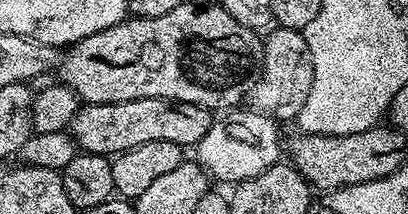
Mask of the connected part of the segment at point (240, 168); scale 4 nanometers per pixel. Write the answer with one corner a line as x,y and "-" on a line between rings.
231,110
224,120
212,119
209,134
194,145
194,159
207,171
212,181
224,180
228,186
234,186
269,170
269,166
280,163
279,128
275,117
266,116
264,112
248,110

